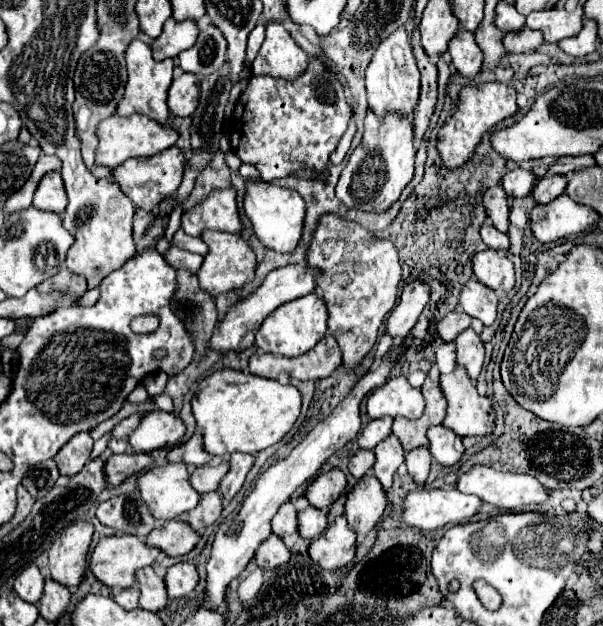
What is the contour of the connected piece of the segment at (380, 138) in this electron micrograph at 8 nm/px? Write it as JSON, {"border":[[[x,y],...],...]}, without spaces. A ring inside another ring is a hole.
{"border":[[[368,110],[362,144],[352,152],[346,168],[340,174],[340,180],[336,184],[336,198],[348,208],[364,212],[386,212],[400,198],[402,190],[414,176],[414,154],[412,122],[408,118],[400,120],[392,114],[380,122]],[[376,168],[382,168],[382,172],[378,172]]]}

